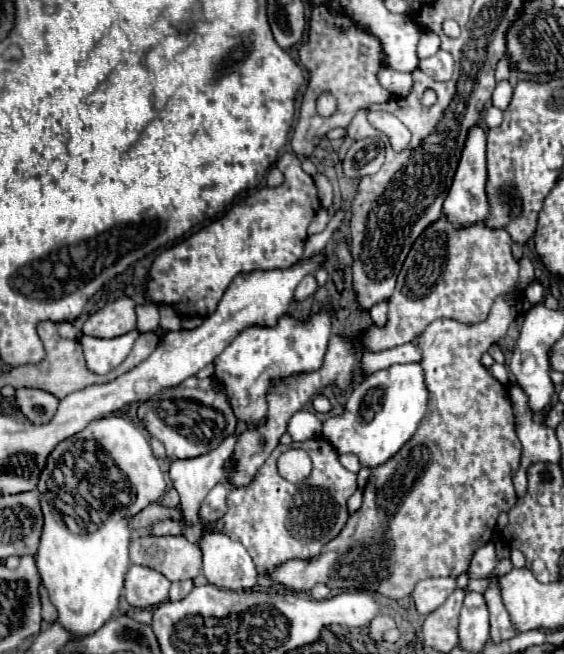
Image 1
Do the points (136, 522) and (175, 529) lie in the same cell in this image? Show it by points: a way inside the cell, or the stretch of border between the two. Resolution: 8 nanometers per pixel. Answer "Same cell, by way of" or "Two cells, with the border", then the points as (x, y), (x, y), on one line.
Two cells, with the border (150, 530), (157, 523), (159, 523), (159, 521), (163, 521), (163, 519), (175, 518), (176, 520), (181, 521)

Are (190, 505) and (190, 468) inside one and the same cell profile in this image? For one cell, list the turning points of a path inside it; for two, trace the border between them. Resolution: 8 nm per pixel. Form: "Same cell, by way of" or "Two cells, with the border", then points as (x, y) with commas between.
Same cell, by way of (191, 496)

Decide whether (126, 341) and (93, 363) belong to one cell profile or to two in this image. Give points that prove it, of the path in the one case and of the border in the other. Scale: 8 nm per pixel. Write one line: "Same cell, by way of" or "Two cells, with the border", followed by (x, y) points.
Same cell, by way of (108, 346)

